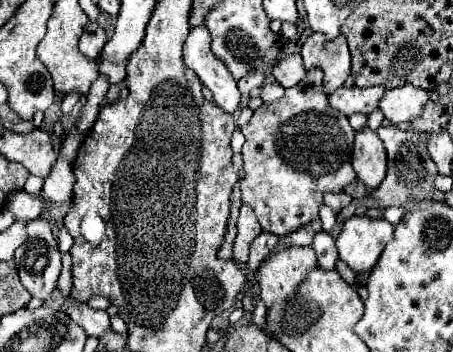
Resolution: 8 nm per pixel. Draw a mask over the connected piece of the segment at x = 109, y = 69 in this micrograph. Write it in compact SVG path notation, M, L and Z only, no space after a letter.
M100 61L98 69L100 69L100 73L104 73L108 77L108 81L112 85L120 83L126 77L126 65L116 65L114 61Z

